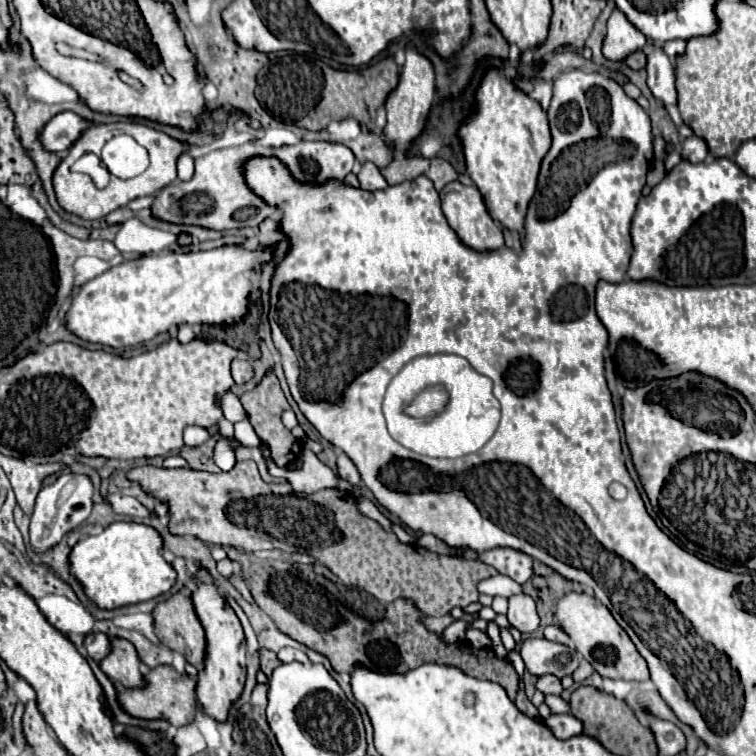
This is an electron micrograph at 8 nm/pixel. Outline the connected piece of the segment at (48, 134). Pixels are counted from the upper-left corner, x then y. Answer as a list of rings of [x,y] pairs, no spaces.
[[[61,112],[45,124],[41,132],[41,142],[45,150],[65,156],[67,148],[71,148],[71,144],[75,144],[75,140],[79,140],[79,136],[83,134],[83,128],[91,126],[93,124],[89,120],[83,120],[83,116],[75,112]]]

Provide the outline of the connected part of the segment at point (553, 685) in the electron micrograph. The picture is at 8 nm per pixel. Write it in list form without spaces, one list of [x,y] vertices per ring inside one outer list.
[[[539,676],[537,678],[537,690],[541,690],[543,694],[561,694],[561,682],[557,676]]]

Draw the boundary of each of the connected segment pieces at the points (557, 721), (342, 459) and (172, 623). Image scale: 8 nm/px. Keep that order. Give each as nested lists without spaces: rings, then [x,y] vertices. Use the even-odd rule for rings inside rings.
[[[551,714],[547,718],[543,718],[543,724],[557,736],[557,738],[571,738],[581,734],[583,724],[571,716],[571,714]]]
[[[339,452],[337,454],[337,468],[339,468],[339,476],[347,482],[351,482],[353,486],[357,486],[361,482],[361,476],[359,476],[359,470],[355,468],[355,464],[349,460],[349,456],[345,452]]]
[[[187,588],[179,590],[177,594],[173,594],[169,600],[159,602],[153,610],[153,618],[155,618],[155,634],[159,638],[161,644],[165,644],[167,648],[179,652],[185,656],[187,662],[191,662],[193,666],[201,668],[203,660],[207,658],[207,638],[203,632],[203,626],[199,624],[199,618],[195,616],[195,608],[191,604],[191,592]]]

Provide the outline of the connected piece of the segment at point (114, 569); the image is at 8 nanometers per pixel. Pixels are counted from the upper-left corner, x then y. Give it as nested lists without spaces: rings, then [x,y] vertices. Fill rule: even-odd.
[[[113,522],[95,536],[79,540],[69,556],[71,572],[99,608],[119,608],[157,598],[177,582],[175,568],[163,556],[163,536],[147,524]]]

